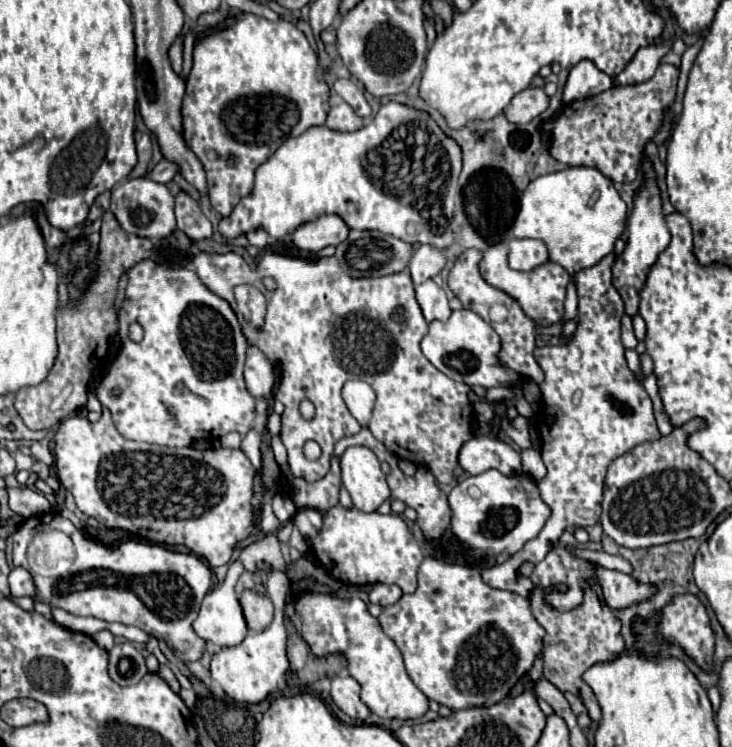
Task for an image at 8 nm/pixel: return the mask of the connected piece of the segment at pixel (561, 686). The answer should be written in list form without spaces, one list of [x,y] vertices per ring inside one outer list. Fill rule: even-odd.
[[[541,587],[531,589],[529,607],[531,607],[531,613],[537,619],[537,623],[545,629],[543,649],[541,649],[545,679],[549,679],[559,691],[571,691],[573,693],[573,687],[577,687],[579,697],[589,711],[589,717],[593,721],[599,721],[601,719],[599,703],[597,703],[591,687],[581,679],[581,675],[591,665],[595,665],[599,661],[615,659],[617,655],[621,655],[625,651],[625,641],[621,637],[619,619],[613,615],[611,607],[607,603],[603,603],[597,597],[597,593],[589,587],[583,591],[583,603],[579,607],[575,607],[573,611],[559,613],[555,607],[551,607],[545,601],[545,593],[543,593]]]

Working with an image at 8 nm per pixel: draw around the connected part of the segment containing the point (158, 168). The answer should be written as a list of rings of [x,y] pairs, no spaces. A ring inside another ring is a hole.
[[[161,159],[151,171],[147,171],[145,177],[151,179],[151,181],[157,181],[157,183],[169,183],[177,173],[179,173],[179,167],[175,163]]]

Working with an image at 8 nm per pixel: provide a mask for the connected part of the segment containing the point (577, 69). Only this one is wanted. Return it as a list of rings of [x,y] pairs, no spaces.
[[[579,61],[569,71],[567,83],[563,87],[563,103],[599,95],[609,87],[613,87],[613,79],[607,73],[599,71],[593,61]]]

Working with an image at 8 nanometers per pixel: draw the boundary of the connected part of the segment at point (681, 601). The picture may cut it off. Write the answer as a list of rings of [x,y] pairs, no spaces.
[[[677,595],[671,605],[663,609],[661,619],[661,635],[681,645],[701,667],[709,669],[709,659],[713,655],[713,631],[709,627],[709,615],[703,603],[695,595]]]

